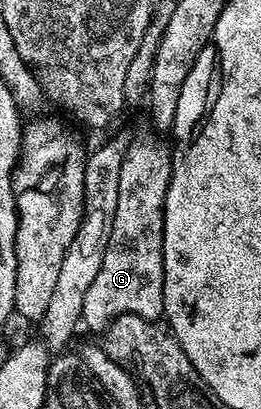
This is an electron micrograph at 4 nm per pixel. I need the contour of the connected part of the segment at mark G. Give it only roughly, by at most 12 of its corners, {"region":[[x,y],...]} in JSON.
{"region":[[134,137],[84,329],[165,313],[173,155]]}

